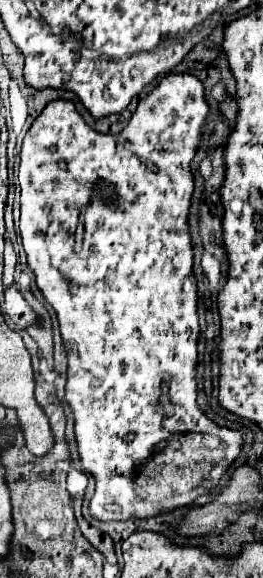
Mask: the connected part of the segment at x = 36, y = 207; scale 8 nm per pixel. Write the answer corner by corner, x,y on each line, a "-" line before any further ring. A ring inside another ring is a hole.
169,74
165,76
153,92
149,92
137,106
133,118
115,136
99,134
91,130
85,120
77,114
73,102
67,100
53,100
49,102
43,112
35,118
29,132
23,138
21,148
21,182
19,232
23,238
23,248
27,254
27,264
35,272
37,288
43,292
45,300
53,306
59,320
59,330
63,338
63,346
67,352
69,368
67,368
67,384
65,384
65,400
71,406
75,414
75,438
77,438
77,452
81,458
83,468
95,478
95,494
89,502
89,512
93,518
101,522
113,522
113,520
131,520
139,512
139,496
133,488
135,482
135,470
153,458
153,452
157,444
169,440
175,432
201,432
211,434
221,440
223,452
213,456
213,468
229,468
237,454
241,452
243,444
243,432
231,430
225,426
217,426
213,420
207,418
207,414
197,406
197,342
199,342
199,320
197,320
197,280
193,276
193,240
189,232
189,208
195,190
195,174
191,168
191,162
197,154
203,124
209,114
209,106
205,102
203,94
203,82
195,78
193,74
-
169,378
169,400
173,402
173,414
169,414
161,406
161,392
163,392
163,380

